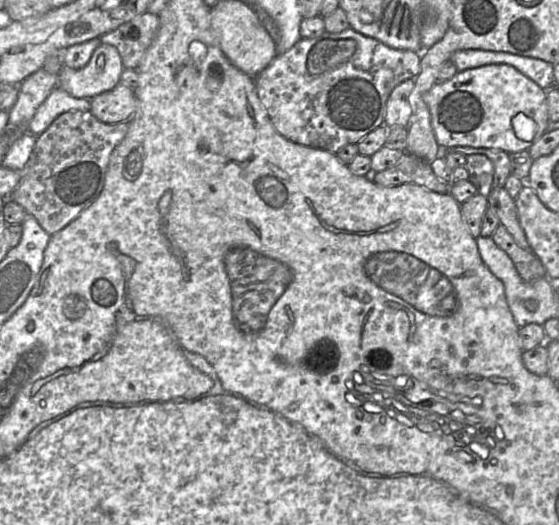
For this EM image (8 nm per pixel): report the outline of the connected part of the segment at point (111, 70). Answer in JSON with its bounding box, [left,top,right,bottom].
[56,43,123,99]

